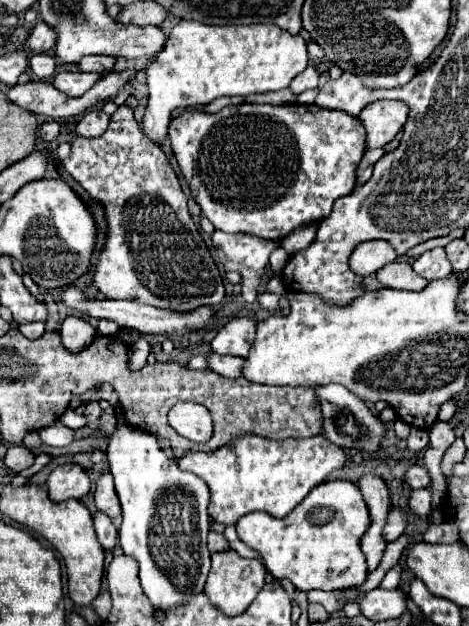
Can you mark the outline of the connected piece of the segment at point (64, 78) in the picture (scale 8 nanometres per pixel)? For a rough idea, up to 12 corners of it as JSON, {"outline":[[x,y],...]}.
{"outline":[[68,73],[56,75],[58,91],[80,97],[100,73]]}

